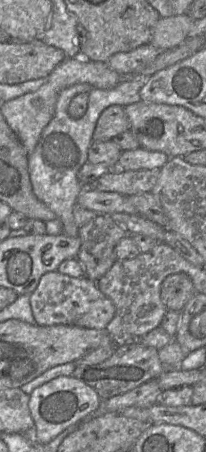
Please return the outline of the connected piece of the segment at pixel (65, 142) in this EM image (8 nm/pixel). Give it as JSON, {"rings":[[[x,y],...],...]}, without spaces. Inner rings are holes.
{"rings":[[[134,74],[109,89],[97,89],[86,83],[74,84],[62,90],[58,96],[55,114],[43,129],[40,139],[29,154],[29,175],[34,195],[46,204],[62,225],[62,234],[78,236],[79,227],[73,218],[73,208],[83,186],[77,178],[78,171],[88,160],[88,150],[93,143],[93,132],[100,114],[111,105],[127,106],[141,101],[140,90],[150,76]],[[80,93],[89,93],[85,114],[74,119],[68,114],[71,100]]]}

